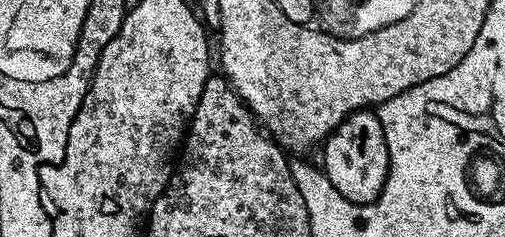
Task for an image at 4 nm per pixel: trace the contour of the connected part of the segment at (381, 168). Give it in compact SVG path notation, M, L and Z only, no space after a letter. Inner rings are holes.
M375 110L355 111L346 116L322 144L324 163L322 170L328 178L328 186L342 199L351 203L373 203L386 185L390 157L386 149L386 137Z

